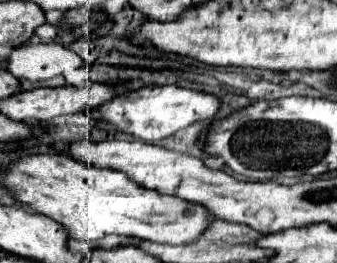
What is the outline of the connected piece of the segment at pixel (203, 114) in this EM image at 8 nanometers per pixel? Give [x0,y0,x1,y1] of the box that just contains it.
[96,86,220,142]

